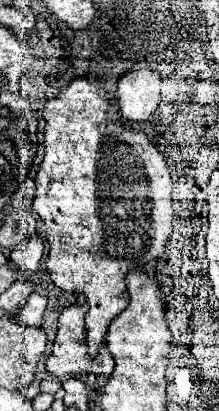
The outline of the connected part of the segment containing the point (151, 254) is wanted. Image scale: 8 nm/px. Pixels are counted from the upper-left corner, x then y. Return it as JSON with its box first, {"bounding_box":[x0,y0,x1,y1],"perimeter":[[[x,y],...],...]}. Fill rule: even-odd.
{"bounding_box":[33,79,176,357],"perimeter":[[[74,79],[64,91],[44,105],[46,157],[36,175],[33,200],[33,207],[44,223],[48,241],[46,267],[52,283],[60,289],[82,289],[80,295],[86,297],[86,335],[88,353],[92,357],[96,357],[104,345],[110,321],[128,307],[128,291],[124,285],[126,273],[136,267],[156,265],[158,257],[166,255],[166,243],[176,221],[174,205],[170,205],[172,175],[166,159],[152,145],[146,133],[122,127],[108,117],[112,99],[114,97],[98,83],[90,83],[90,79]]]}

